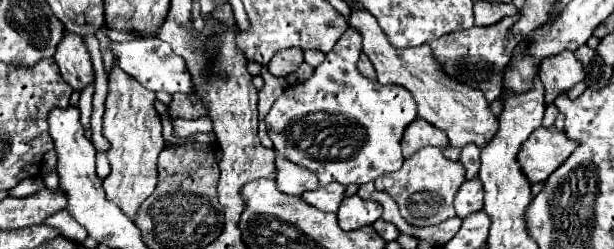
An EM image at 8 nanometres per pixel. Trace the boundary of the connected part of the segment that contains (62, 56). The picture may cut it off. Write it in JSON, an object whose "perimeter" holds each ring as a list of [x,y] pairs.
{"perimeter":[[[65,32],[59,46],[57,46],[55,60],[59,64],[61,76],[75,90],[83,90],[89,82],[93,82],[95,74],[93,74],[89,50],[87,50],[83,38],[79,38],[71,32]]]}

